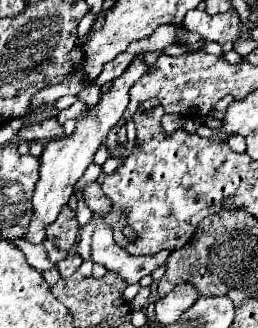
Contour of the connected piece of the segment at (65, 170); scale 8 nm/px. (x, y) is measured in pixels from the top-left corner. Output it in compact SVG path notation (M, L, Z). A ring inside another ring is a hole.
M142 54L134 56L132 64L122 72L122 76L118 76L110 90L106 94L100 96L98 104L96 106L88 106L86 112L82 116L78 116L76 120L76 128L70 136L66 138L60 138L60 140L54 140L54 142L48 142L44 152L42 152L42 158L40 158L40 180L36 182L36 188L34 188L34 196L32 196L32 202L34 202L34 220L30 222L30 228L24 236L24 240L32 242L32 244L40 244L44 238L46 238L46 226L52 224L60 212L60 208L68 202L70 194L74 192L74 184L76 180L84 174L84 170L92 164L92 158L96 154L96 150L106 144L106 136L108 132L116 126L116 122L122 118L126 106L128 106L128 92L130 88L146 74L150 72L150 66L142 60Z

